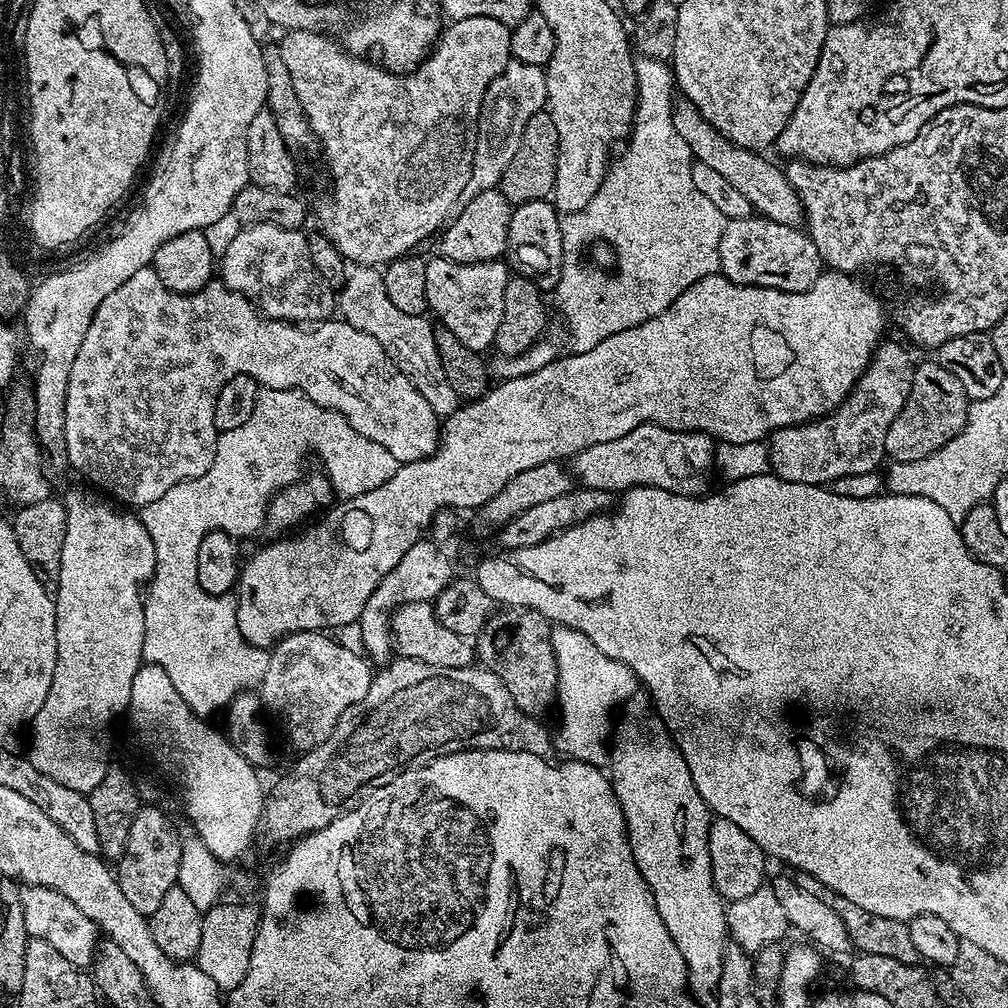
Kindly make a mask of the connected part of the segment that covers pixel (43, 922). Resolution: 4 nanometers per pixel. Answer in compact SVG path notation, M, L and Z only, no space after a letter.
M30 884L20 888L22 902L22 918L29 937L42 942L50 942L66 962L70 962L78 970L84 970L96 959L98 947L98 929L96 924L66 898L66 894L58 894L58 890Z

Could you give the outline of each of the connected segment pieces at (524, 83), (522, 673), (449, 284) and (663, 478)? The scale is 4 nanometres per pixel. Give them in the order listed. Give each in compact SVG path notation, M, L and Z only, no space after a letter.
M509 59L507 66L492 79L484 91L480 113L474 121L474 143L470 148L472 169L460 195L461 201L472 200L478 194L499 185L502 174L506 174L506 166L510 166L514 153L518 151L518 142L522 142L522 130L526 130L526 122L530 122L534 114L545 111L548 79L544 68L513 59Z
M505 607L493 611L491 618L484 623L484 629L474 640L474 656L483 667L487 668L510 690L517 706L527 716L539 717L548 707L555 705L558 700L558 668L556 666L556 649L552 647L550 622L542 614L530 612L522 608Z
M439 254L433 256L426 266L426 298L431 315L450 330L462 346L487 353L487 348L491 349L496 343L498 325L502 322L502 298L510 275L507 263L498 259L481 264L459 264Z
M640 424L621 438L580 452L573 457L572 472L585 488L624 492L631 487L653 487L676 496L697 497L709 489L706 473L715 465L715 449L715 440L704 432L676 432L657 424Z

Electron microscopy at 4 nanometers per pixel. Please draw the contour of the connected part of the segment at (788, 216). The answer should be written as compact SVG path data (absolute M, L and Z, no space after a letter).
M677 99L672 106L672 117L674 130L686 138L686 146L690 146L693 157L699 163L711 166L719 176L726 178L726 182L730 182L730 186L734 186L734 190L739 190L746 197L746 202L750 202L753 213L791 228L800 228L804 224L804 207L782 168L767 164L759 151L739 148L727 140L721 132L704 121L699 110L689 100Z

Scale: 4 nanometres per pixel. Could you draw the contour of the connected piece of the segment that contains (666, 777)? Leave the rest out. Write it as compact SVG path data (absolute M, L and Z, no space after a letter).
M647 699L639 700L629 703L623 709L624 717L621 720L619 717L614 724L614 735L610 740L612 789L622 806L634 862L642 878L646 878L646 886L650 886L654 894L654 906L658 906L658 914L662 922L666 922L666 930L688 967L689 987L697 993L712 994L718 986L718 978L722 978L724 950L729 943L730 933L726 901L714 886L710 866L710 813L702 794L698 794L698 786L694 786L694 778L690 778L690 766L686 766L678 746L672 741L672 735L656 715L651 703Z

